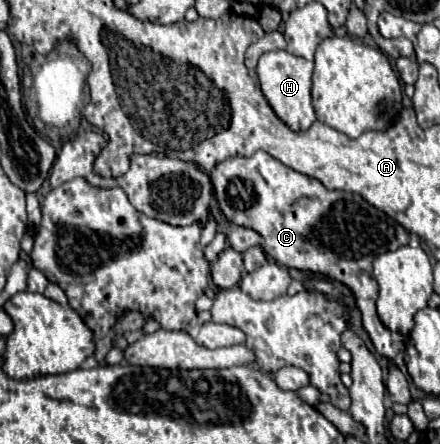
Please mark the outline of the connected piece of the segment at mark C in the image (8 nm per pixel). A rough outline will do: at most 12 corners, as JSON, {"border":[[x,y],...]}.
{"border":[[264,151],[210,171],[228,221],[266,255],[348,285],[376,351],[372,263],[408,233]]}

